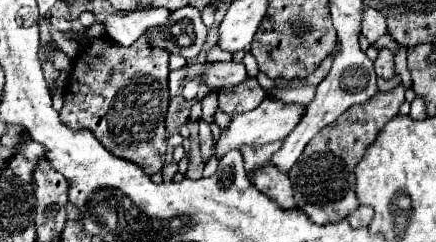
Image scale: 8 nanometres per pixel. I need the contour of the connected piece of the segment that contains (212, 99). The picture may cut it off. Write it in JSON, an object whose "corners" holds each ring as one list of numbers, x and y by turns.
{"corners":[[209,90,209,94,203,96,201,104,203,104,203,116,201,116,201,118,203,118,205,122,211,122,211,120,213,120,213,114,215,114,215,110,217,110,217,94,215,94,213,90]]}

